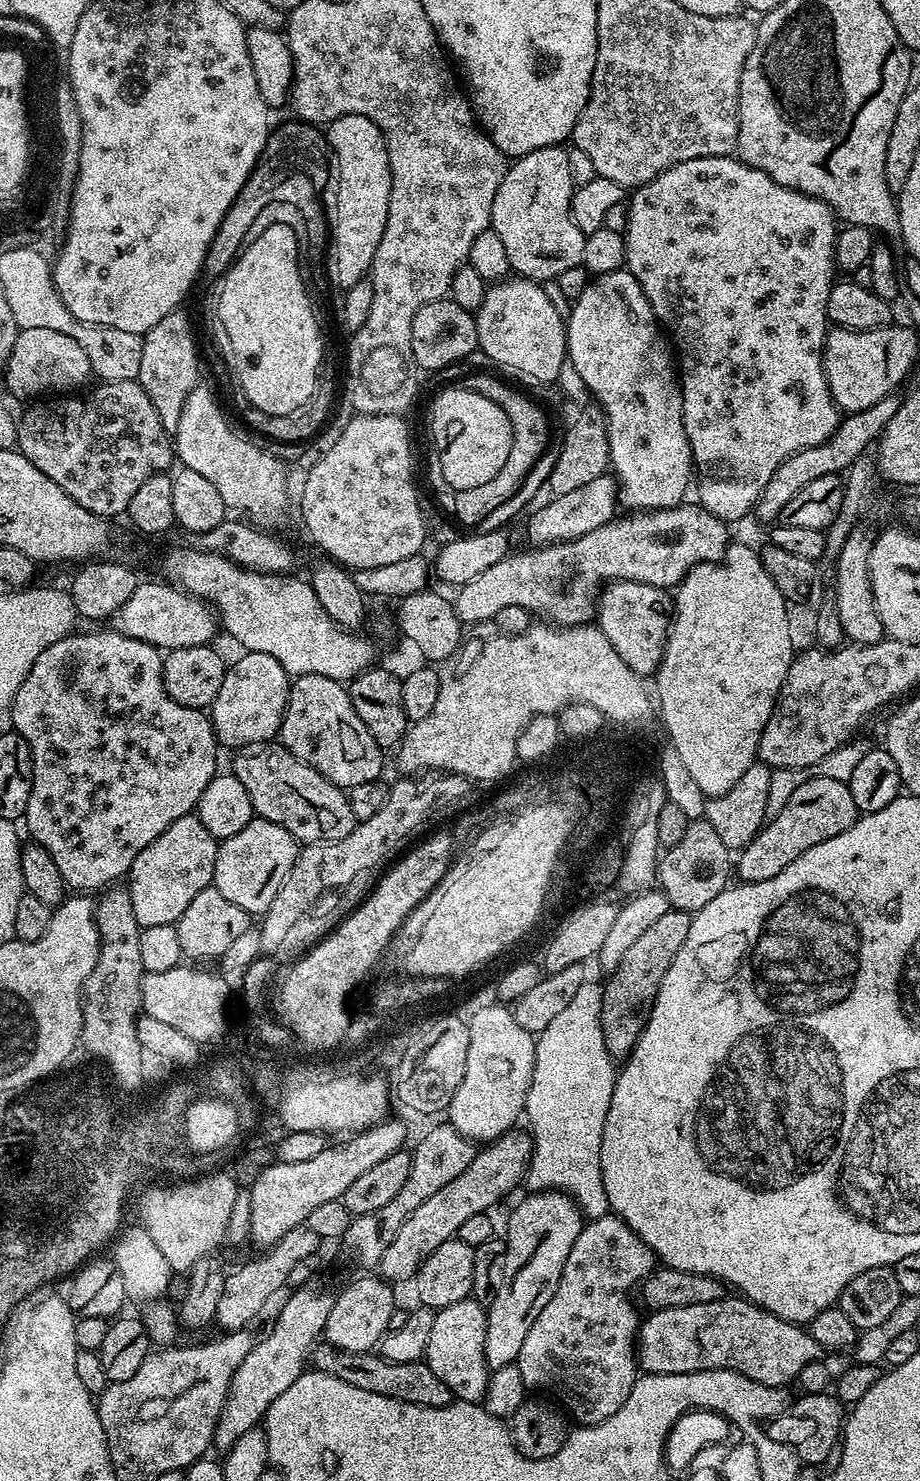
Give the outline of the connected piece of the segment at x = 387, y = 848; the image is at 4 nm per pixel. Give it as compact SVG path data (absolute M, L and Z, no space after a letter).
M424 774L419 778L400 779L404 780L398 781L396 785L393 783L389 787L388 801L382 806L382 810L378 810L378 814L373 814L370 818L359 821L356 829L346 834L346 838L319 840L313 844L305 844L297 851L294 866L290 874L286 874L286 882L282 882L282 887L274 897L274 902L270 902L268 909L263 912L261 920L264 921L259 921L261 953L276 954L276 951L283 946L284 939L299 926L299 920L323 898L327 889L344 888L351 880L358 879L362 872L368 872L371 868L378 867L379 864L387 865L408 844L408 841L404 839L404 832L408 832L408 828L412 828L416 820L420 822L420 816L424 817L424 808L432 804L432 796L436 796L436 800L444 800L444 796L456 796L456 792L460 792L460 776L451 774Z

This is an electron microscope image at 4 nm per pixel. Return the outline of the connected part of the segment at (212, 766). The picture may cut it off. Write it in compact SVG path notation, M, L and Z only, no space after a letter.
M115 634L108 636L76 636L55 640L47 648L38 654L34 666L30 666L30 674L26 674L26 682L18 686L18 694L14 694L14 706L12 707L12 728L24 741L28 743L28 749L32 755L32 789L28 805L22 817L23 823L28 823L28 832L33 841L44 847L46 854L54 858L62 873L65 885L72 890L92 890L88 888L103 889L111 885L119 878L127 877L132 868L134 858L170 826L178 818L189 815L195 809L196 803L202 798L202 790L217 775L216 748L217 741L209 717L199 708L182 706L174 702L166 694L164 680L160 676L164 669L164 656L161 649L152 644L142 642L138 638L126 638Z

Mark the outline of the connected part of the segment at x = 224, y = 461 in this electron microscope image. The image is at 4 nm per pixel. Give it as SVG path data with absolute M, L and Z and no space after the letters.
M197 382L182 406L182 418L174 433L174 456L183 467L202 474L222 494L225 509L237 508L257 525L268 526L288 504L288 476L276 456L263 452L252 440L232 429L216 392L205 382Z

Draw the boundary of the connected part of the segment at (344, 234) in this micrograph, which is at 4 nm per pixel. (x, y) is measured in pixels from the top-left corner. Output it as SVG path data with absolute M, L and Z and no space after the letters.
M362 114L339 116L327 125L326 139L334 157L334 184L336 180L336 197L326 208L330 229L326 245L328 280L340 290L347 290L372 271L378 242L382 242L382 230L386 230L392 175L384 135L370 118Z

